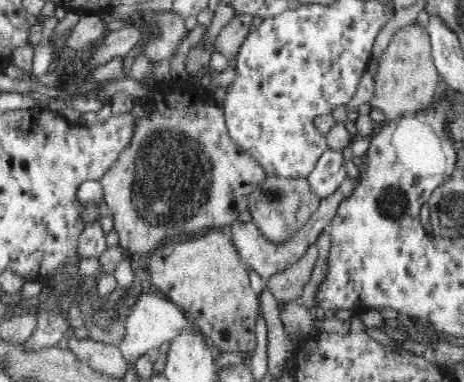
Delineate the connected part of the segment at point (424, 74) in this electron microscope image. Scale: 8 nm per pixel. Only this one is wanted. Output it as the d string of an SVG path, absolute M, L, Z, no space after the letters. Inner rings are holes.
M417 21L398 28L381 55L374 77L375 93L370 104L382 110L386 119L404 117L407 113L419 112L422 108L430 105L431 96L434 96L434 89L438 86L438 75L427 29L420 27Z

